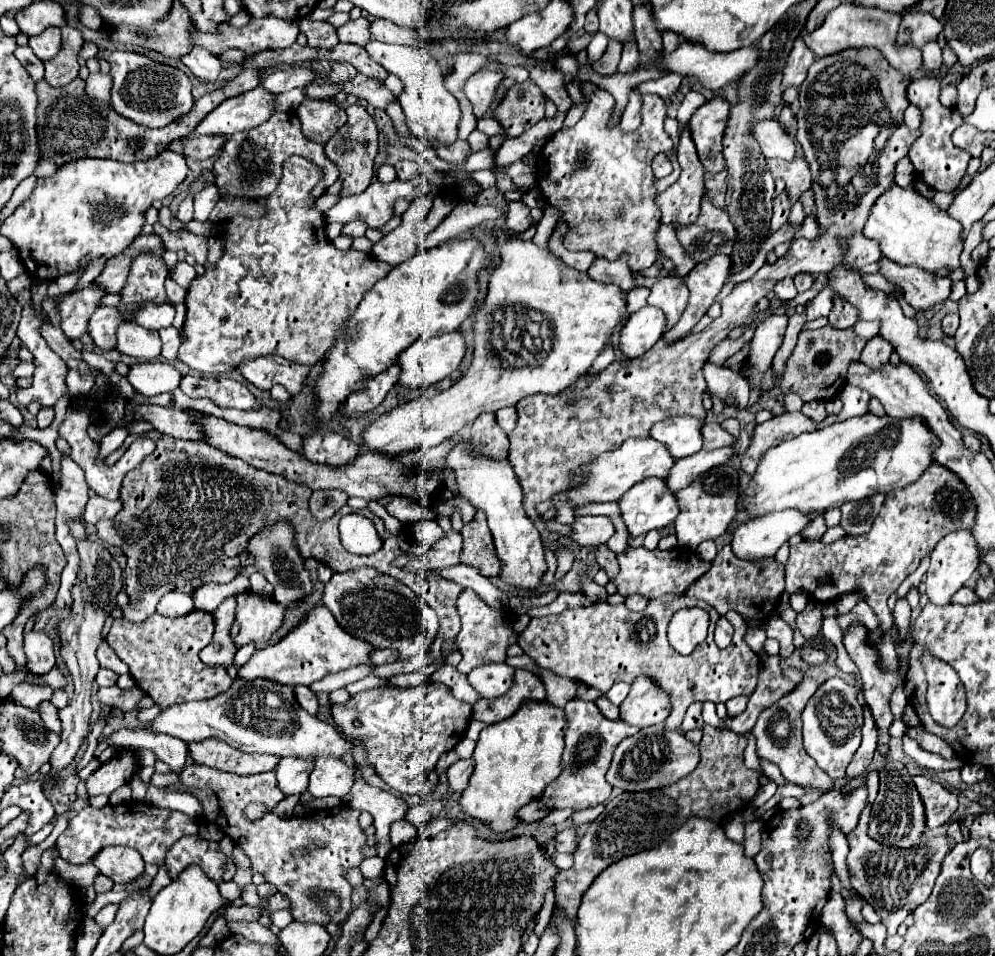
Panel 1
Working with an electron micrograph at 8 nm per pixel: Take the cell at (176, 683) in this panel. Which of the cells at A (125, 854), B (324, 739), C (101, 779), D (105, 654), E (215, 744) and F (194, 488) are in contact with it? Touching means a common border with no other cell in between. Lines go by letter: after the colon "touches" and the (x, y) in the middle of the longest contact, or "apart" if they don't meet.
A: apart
B: touches (199, 699)
C: apart
D: touches (117, 655)
E: apart
F: touches (139, 621)

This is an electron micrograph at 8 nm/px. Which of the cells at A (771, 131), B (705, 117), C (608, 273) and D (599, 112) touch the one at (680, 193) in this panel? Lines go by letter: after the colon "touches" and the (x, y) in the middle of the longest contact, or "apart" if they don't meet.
A: apart
B: touches (696, 148)
C: apart
D: touches (659, 208)

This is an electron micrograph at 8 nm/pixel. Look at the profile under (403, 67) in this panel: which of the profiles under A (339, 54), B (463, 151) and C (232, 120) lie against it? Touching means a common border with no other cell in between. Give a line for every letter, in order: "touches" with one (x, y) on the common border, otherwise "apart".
A: touches (373, 59)
B: touches (446, 146)
C: apart

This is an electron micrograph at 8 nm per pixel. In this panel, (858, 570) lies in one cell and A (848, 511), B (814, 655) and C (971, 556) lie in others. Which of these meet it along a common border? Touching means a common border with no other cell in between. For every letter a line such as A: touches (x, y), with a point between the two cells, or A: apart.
A: touches (872, 522)
B: apart
C: touches (946, 535)

